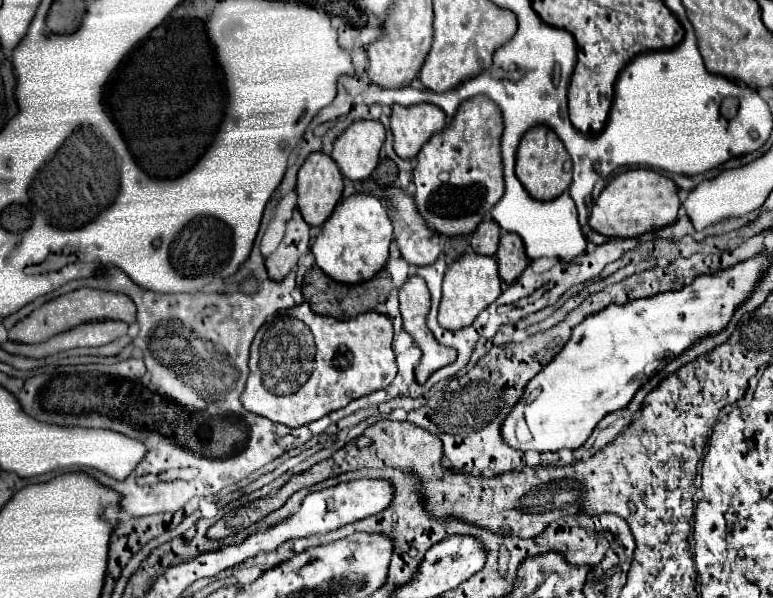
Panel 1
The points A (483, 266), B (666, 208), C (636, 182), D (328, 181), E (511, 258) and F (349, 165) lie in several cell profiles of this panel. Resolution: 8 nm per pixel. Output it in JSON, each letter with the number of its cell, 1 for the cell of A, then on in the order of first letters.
{"A":1,"B":2,"C":2,"D":3,"E":4,"F":5}

